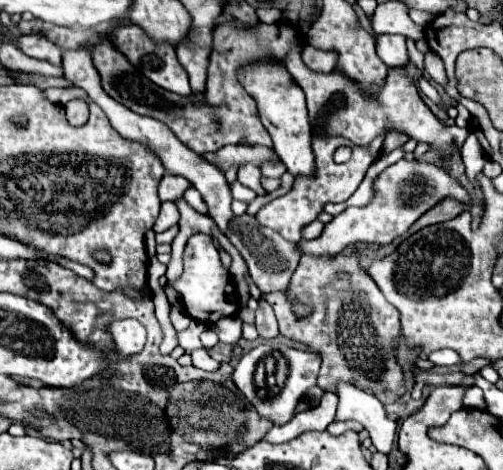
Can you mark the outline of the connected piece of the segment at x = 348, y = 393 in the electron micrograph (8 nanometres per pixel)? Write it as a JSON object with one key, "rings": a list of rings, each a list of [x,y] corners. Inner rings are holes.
{"rings":[[[339,381],[337,387],[333,389],[333,393],[339,397],[335,419],[337,421],[341,421],[341,419],[359,421],[369,431],[369,437],[371,437],[373,445],[377,447],[377,451],[389,453],[389,449],[393,445],[397,423],[387,417],[381,401],[375,395],[371,395],[347,381]]]}

